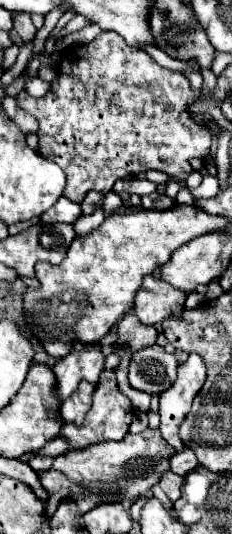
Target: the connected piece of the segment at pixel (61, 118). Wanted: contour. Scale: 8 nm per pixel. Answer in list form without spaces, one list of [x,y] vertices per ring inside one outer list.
[[[101,33],[97,35],[91,43],[87,45],[71,45],[67,47],[63,53],[61,53],[61,59],[59,59],[59,65],[57,65],[57,79],[51,83],[51,89],[47,91],[45,97],[41,99],[33,99],[31,95],[27,95],[27,91],[23,89],[17,97],[19,101],[19,107],[27,113],[31,113],[33,117],[37,117],[39,121],[39,153],[41,157],[49,159],[49,161],[55,161],[67,175],[67,187],[65,187],[65,197],[67,199],[73,199],[77,203],[81,203],[81,199],[87,195],[87,191],[101,191],[101,193],[109,193],[115,185],[117,179],[123,179],[123,177],[135,177],[139,173],[145,173],[149,169],[157,169],[157,171],[163,171],[171,177],[175,177],[177,181],[185,181],[187,175],[193,171],[189,161],[191,159],[205,159],[209,153],[211,153],[211,145],[213,145],[213,135],[209,133],[209,129],[201,127],[199,123],[193,121],[193,113],[191,113],[191,107],[193,103],[197,103],[197,99],[201,99],[201,91],[195,91],[191,89],[191,83],[189,79],[183,75],[183,73],[177,73],[177,71],[169,71],[161,65],[157,65],[145,51],[133,51],[125,41],[123,37],[119,37],[117,33]]]

